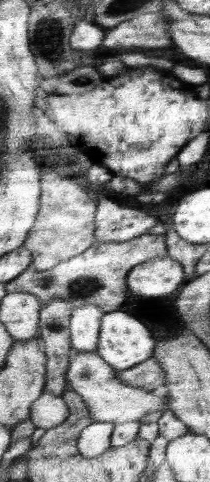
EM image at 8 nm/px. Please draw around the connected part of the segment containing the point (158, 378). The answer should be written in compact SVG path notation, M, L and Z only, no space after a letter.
M157 357L150 358L132 369L119 372L120 378L131 386L139 386L147 390L155 390L168 381L168 374Z

